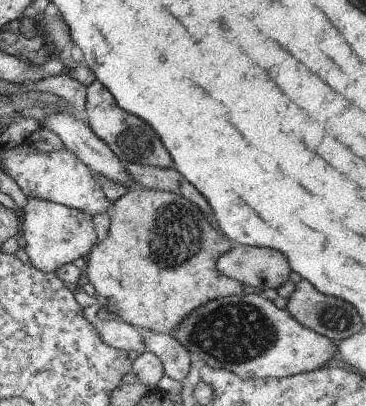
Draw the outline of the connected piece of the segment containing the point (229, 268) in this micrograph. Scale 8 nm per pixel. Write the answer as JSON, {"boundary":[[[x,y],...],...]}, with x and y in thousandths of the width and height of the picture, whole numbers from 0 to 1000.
{"boundary":[[[634,606],[623,626],[607,626],[596,640],[596,670],[694,709],[760,714],[792,680],[792,660],[776,631],[732,611],[683,611],[683,606]]]}

